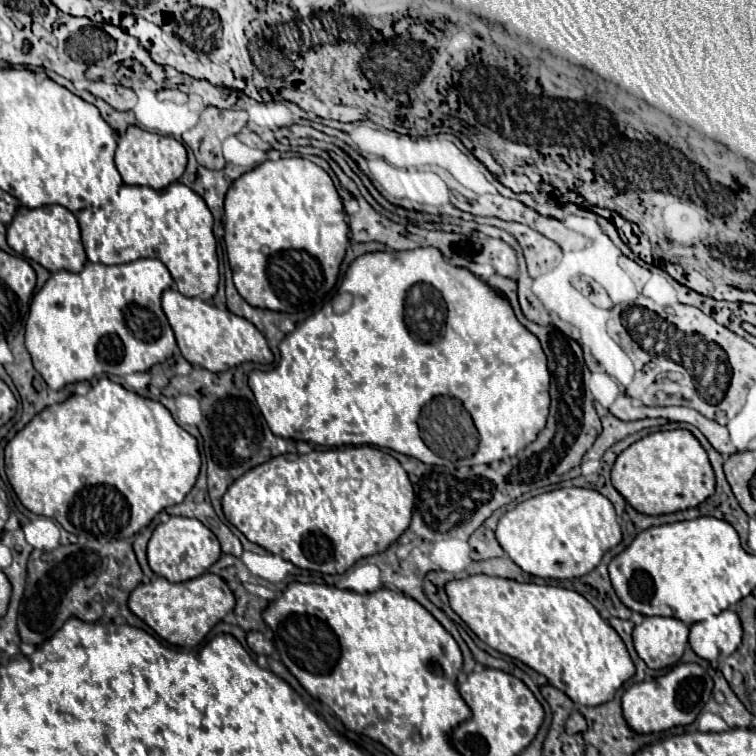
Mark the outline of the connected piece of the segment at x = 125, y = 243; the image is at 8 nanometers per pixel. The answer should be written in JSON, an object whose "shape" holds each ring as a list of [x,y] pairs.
{"shape":[[[173,182],[163,190],[151,190],[147,186],[121,186],[119,196],[115,194],[107,200],[103,208],[85,208],[77,214],[83,246],[89,262],[101,264],[129,264],[139,258],[157,258],[171,272],[177,290],[189,298],[201,298],[203,302],[211,302],[217,294],[219,270],[217,270],[217,242],[213,236],[213,216],[207,210],[203,198],[199,198],[185,184]]]}

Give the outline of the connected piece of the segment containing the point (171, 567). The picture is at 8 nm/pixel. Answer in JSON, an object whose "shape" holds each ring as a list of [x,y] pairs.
{"shape":[[[171,516],[165,524],[159,524],[155,528],[147,546],[147,558],[155,574],[167,578],[169,582],[187,582],[205,574],[221,558],[221,546],[215,534],[199,520]]]}

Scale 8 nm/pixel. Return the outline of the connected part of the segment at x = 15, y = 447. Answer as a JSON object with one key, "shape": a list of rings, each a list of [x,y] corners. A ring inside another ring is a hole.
{"shape":[[[101,378],[97,384],[91,386],[91,390],[85,396],[71,396],[69,400],[61,402],[61,404],[53,404],[49,408],[45,408],[43,412],[39,412],[21,432],[15,434],[15,438],[7,444],[5,448],[5,474],[7,480],[11,482],[17,498],[21,500],[21,504],[31,510],[33,514],[45,516],[45,518],[53,518],[57,520],[67,532],[79,536],[79,534],[91,534],[101,542],[111,542],[111,540],[121,540],[121,538],[129,538],[133,534],[137,534],[141,528],[149,526],[149,522],[163,512],[167,506],[175,506],[181,504],[183,498],[191,492],[191,488],[195,486],[197,474],[199,474],[199,466],[201,466],[201,456],[199,456],[199,446],[197,440],[185,432],[171,416],[171,412],[153,400],[141,398],[135,392],[125,390],[121,384],[111,382],[109,378]]]}

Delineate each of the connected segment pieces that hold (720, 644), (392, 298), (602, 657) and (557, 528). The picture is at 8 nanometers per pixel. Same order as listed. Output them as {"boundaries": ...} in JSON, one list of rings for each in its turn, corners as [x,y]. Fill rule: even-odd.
{"boundaries":[[[[731,610],[709,618],[707,622],[697,622],[689,632],[689,646],[693,652],[707,662],[725,662],[733,654],[743,638],[739,616]]],[[[419,248],[419,250],[407,250],[403,254],[373,252],[373,254],[359,256],[349,266],[347,276],[338,287],[336,295],[333,296],[331,305],[332,308],[331,306],[323,306],[323,310],[309,316],[303,324],[299,324],[295,328],[293,334],[283,338],[281,362],[275,370],[271,370],[271,372],[255,370],[249,374],[249,388],[253,390],[257,406],[275,436],[285,438],[285,440],[291,438],[295,442],[303,440],[303,442],[311,442],[311,444],[319,444],[319,446],[351,446],[351,444],[353,446],[361,446],[361,444],[371,446],[373,444],[377,448],[391,448],[399,454],[413,456],[413,458],[421,460],[423,464],[442,465],[442,458],[430,448],[431,436],[425,435],[425,432],[417,424],[417,418],[419,418],[421,408],[427,402],[431,402],[435,396],[443,396],[443,394],[457,398],[463,404],[463,408],[471,414],[471,418],[475,420],[475,426],[479,430],[479,450],[471,458],[473,466],[475,464],[491,464],[495,460],[515,456],[519,450],[525,450],[537,438],[537,434],[545,428],[549,415],[549,370],[547,358],[539,346],[539,340],[517,322],[517,318],[505,298],[497,296],[483,280],[479,280],[469,270],[451,266],[443,258],[443,254],[439,254],[439,250]]],[[[477,574],[465,580],[451,580],[445,586],[445,592],[449,596],[451,608],[477,634],[479,640],[489,644],[493,650],[511,656],[515,660],[521,660],[535,672],[543,674],[551,686],[567,694],[575,704],[583,704],[583,706],[605,704],[635,674],[635,666],[619,634],[575,590],[519,584],[515,580]]],[[[561,488],[517,504],[505,512],[495,530],[507,556],[527,574],[553,580],[573,580],[597,568],[605,552],[621,542],[613,504],[595,490]]]]}

